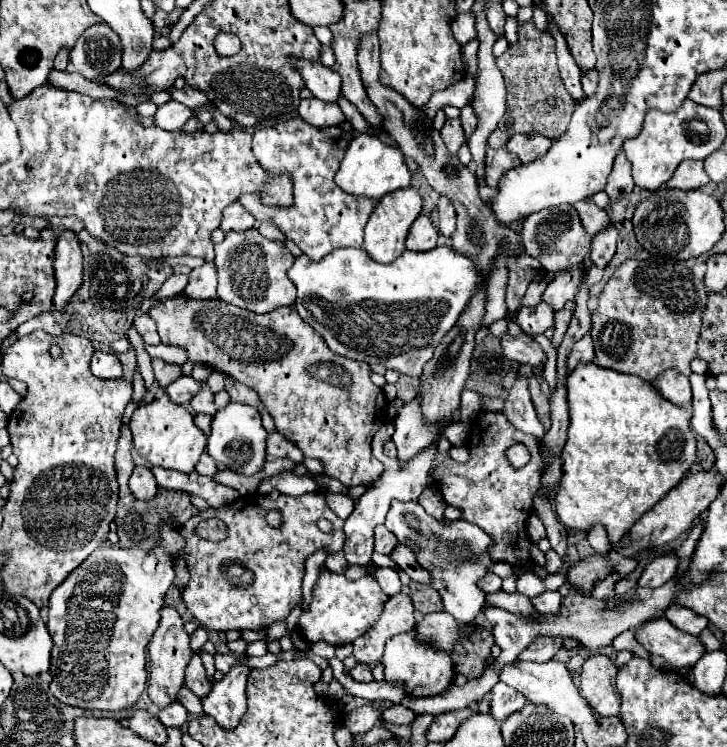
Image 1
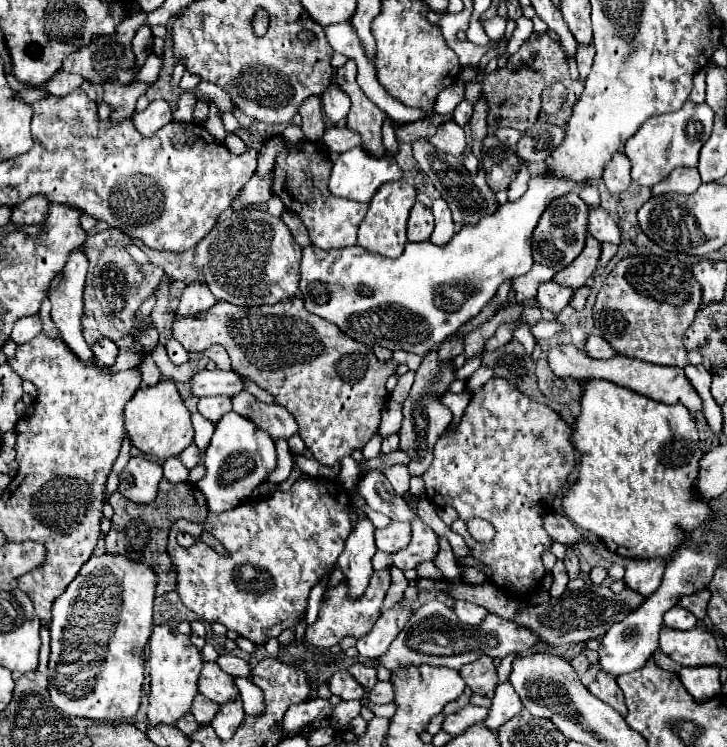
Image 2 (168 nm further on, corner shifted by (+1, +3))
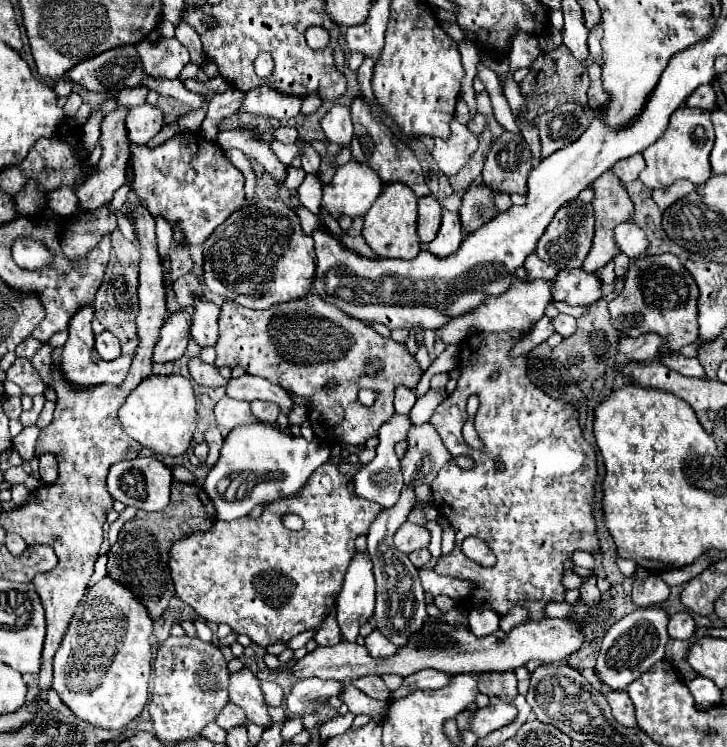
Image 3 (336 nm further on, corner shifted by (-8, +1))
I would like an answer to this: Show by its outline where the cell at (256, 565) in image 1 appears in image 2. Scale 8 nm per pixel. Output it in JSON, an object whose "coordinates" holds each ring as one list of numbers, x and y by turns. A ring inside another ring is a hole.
{"coordinates":[[300,475,292,489,296,491,276,491,266,499,244,501,230,511,210,511,202,523,178,519,172,525,168,537,168,555,172,557,172,563,178,571,176,591,182,603,192,609,200,621,222,623,226,629,240,633,256,645,264,645,270,637,278,637,284,629,294,629,302,621,310,589,324,573,334,567,338,555,344,549,346,535,350,533,350,517,346,515,346,507,350,507,350,495,336,481,310,475],[178,531,188,531,192,537,196,537,196,543,188,549,180,547,176,541],[202,533,214,535,226,549,226,555,220,555,208,547,200,539]]}

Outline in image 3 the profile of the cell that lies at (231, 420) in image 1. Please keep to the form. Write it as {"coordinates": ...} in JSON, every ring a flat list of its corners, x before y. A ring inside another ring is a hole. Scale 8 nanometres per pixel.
{"coordinates":[[263,423,245,425,239,429,233,429,227,435,225,445,221,449,221,457,215,463,215,467,209,471,209,475,203,483,203,489,209,495,209,499,213,501,219,519,225,519,225,521,239,519,239,517,245,517,257,505,269,505,269,503,275,503,285,497,295,497,305,487,311,473,319,465,323,465,329,457,331,457,331,445,321,443,317,437,313,441,305,441,303,437,285,435,267,423,265,425]]}

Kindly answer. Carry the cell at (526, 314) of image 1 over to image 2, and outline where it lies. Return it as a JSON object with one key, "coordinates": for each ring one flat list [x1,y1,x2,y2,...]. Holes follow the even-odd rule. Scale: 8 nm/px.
{"coordinates":[[548,281,540,285,538,295,536,295,536,307,540,311,550,311,550,313,560,313,568,301,572,299,572,289,562,287,554,281]]}

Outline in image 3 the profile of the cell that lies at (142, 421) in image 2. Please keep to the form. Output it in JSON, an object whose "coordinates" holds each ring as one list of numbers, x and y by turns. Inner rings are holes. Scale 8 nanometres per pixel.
{"coordinates":[[183,375,145,377,119,409,119,421,129,437,159,455,181,455,189,449,197,425,193,385]]}

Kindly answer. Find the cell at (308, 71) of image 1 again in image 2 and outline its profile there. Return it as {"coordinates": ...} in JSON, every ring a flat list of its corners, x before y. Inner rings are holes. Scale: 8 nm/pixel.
{"coordinates":[[330,83,324,93,322,93,322,109,324,109,324,115,332,121,332,123,338,123,342,121,346,115,348,115,348,109,350,109,350,97,346,93,342,93,342,89,336,85,336,83]]}

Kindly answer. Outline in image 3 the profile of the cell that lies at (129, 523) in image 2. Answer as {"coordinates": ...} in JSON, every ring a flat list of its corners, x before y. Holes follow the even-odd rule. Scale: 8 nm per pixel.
{"coordinates":[[175,481,171,487,171,503,163,513,143,513,137,511,135,519,125,523,115,545,107,551,107,577,125,585,141,605,145,605,149,617,157,621,173,597,173,579,169,571,169,551,171,545,191,533,211,529,217,519,211,499,201,487]]}

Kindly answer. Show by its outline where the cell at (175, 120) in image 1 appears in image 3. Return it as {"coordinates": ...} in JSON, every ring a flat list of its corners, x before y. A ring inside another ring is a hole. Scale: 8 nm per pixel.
{"coordinates":[[139,105,129,109,125,117,127,139,133,145,145,145,151,137,155,137,163,127,163,111,153,105]]}

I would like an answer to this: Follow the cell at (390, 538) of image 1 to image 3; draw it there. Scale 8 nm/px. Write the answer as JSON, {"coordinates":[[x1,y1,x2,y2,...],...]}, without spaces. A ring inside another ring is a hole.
{"coordinates":[[405,521,397,533,395,533,395,547,401,551,401,553,413,553,417,549,423,549,429,545,429,539,431,539,431,533,421,527,421,525,415,525,415,523,409,523]]}

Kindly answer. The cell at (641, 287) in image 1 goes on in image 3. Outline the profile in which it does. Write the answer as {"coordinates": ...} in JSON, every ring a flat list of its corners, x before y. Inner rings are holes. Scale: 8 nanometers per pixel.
{"coordinates":[[663,253,639,257,629,265,621,295,609,303,611,323,627,337,639,337,643,333,655,331,667,337,665,353,677,353,679,347,695,343,699,333,695,329,697,297,699,289,695,281,689,277,687,269,675,255]]}

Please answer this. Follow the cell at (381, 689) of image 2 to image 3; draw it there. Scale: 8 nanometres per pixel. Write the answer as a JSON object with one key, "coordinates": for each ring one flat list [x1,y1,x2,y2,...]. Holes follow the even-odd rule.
{"coordinates":[[423,669,411,677,405,677,401,689,397,689,391,697,403,697,403,693,407,693,407,689,439,689,439,687,447,687,451,683,453,675,447,671,439,671,439,669]]}

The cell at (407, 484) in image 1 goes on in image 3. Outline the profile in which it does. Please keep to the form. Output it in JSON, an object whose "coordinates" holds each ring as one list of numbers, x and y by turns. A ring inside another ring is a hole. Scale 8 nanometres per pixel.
{"coordinates":[[357,553,351,561,345,585,337,597,335,615,343,641,355,641,359,629,371,619,371,609,375,607,375,577,371,577,369,555]]}

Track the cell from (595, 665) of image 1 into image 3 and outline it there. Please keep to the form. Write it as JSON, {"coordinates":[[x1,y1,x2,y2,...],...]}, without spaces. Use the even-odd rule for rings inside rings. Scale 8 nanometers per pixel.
{"coordinates":[[609,691,607,693,607,703,609,703,617,723,621,723,625,727,637,727,633,703,631,703,631,699,625,691]]}

